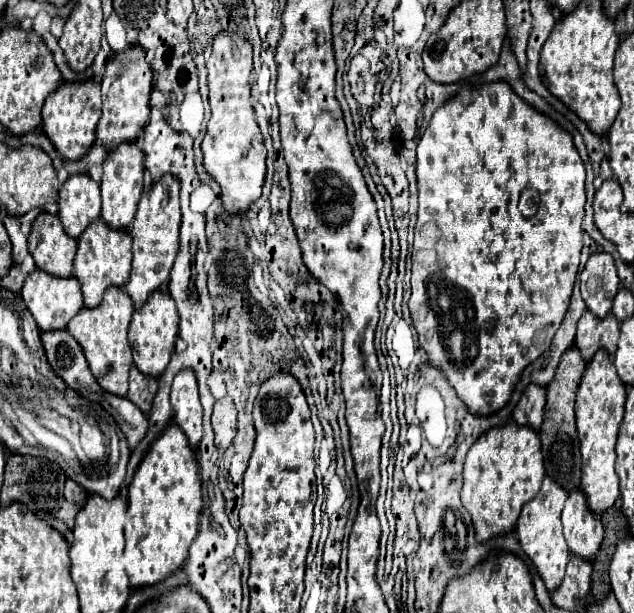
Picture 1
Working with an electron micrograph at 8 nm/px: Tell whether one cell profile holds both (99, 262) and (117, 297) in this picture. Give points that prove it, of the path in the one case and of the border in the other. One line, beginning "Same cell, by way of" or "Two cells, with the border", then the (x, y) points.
Two cells, with the border (85, 306), (89, 308), (97, 307), (100, 305), (101, 300), (103, 300), (106, 289), (113, 286), (124, 287)

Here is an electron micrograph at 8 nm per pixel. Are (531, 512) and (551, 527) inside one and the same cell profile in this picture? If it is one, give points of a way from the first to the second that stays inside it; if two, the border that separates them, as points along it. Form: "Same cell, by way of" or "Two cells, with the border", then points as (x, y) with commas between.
Same cell, by way of (540, 517)

